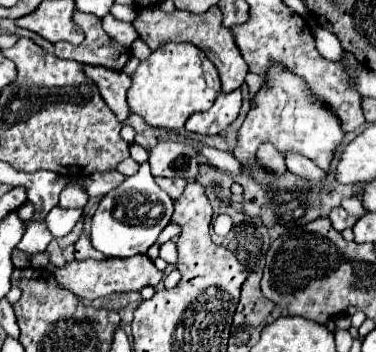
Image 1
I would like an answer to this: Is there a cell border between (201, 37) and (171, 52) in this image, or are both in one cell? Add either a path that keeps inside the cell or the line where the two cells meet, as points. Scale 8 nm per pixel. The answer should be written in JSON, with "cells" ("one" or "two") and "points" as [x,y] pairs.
{"cells":"two","points":[[153,52],[160,45],[169,42],[186,42],[196,45],[216,66],[222,84],[221,92]]}

